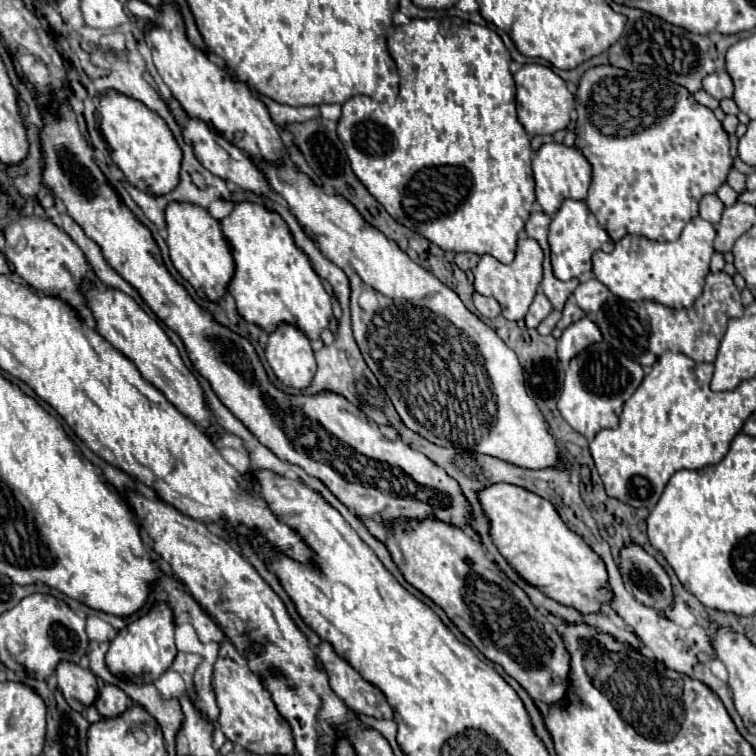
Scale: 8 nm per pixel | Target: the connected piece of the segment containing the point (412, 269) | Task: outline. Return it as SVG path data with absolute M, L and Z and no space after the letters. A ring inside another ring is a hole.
M263 163L263 173L267 175L267 181L271 183L271 187L289 203L291 211L295 213L297 221L303 225L305 233L309 237L313 237L317 243L319 243L319 249L321 253L333 261L337 267L341 267L349 281L351 281L351 319L353 319L353 335L355 335L355 341L363 353L363 359L365 363L369 365L369 369L373 371L373 375L377 377L379 385L387 391L389 399L393 401L401 421L405 423L405 427L409 427L413 433L421 435L423 439L435 443L435 445L441 445L441 447L457 447L457 449L465 449L465 451L475 451L475 453L483 453L483 455L491 455L491 457L497 457L501 461L507 461L511 465L517 465L517 467L523 467L523 469L561 469L563 467L563 461L561 461L561 455L559 455L559 447L555 443L555 437L551 435L549 427L547 427L547 421L543 419L539 407L535 407L535 401L529 399L527 391L525 391L525 383L523 383L523 371L521 371L521 365L517 361L517 355L499 339L499 335L487 327L479 317L475 317L465 305L463 301L457 297L455 291L451 291L447 285L443 285L435 275L431 275L427 269L419 267L415 261L411 261L407 257L407 253L403 253L393 241L389 241L381 231L377 231L375 227L371 227L369 223L363 221L363 217L357 213L357 209L347 201L343 199L341 195L325 195L321 191L321 187L317 187L315 183L309 181L307 175L303 173L297 173L297 171L291 171L289 175L279 175L279 167L273 167L269 163Z

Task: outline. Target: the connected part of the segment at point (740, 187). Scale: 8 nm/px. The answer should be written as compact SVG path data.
M731 167L729 175L727 175L727 185L731 185L737 193L745 191L745 175L743 175L743 173L739 173L735 167Z

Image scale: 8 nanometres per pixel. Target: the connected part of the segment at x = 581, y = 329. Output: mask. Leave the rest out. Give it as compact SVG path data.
M581 319L573 325L569 325L557 345L557 355L559 361L563 365L567 365L571 361L571 357L575 357L579 351L583 351L587 345L601 341L601 331L597 329L597 325L591 319Z

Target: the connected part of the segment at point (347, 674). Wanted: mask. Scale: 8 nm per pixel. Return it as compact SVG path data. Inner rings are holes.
M321 643L319 661L327 671L331 689L335 695L339 695L339 699L343 699L343 703L347 703L347 707L351 707L351 711L375 719L393 719L393 709L389 707L385 695L361 679L361 675L347 663L347 659L343 659L343 655L331 647L331 643Z

